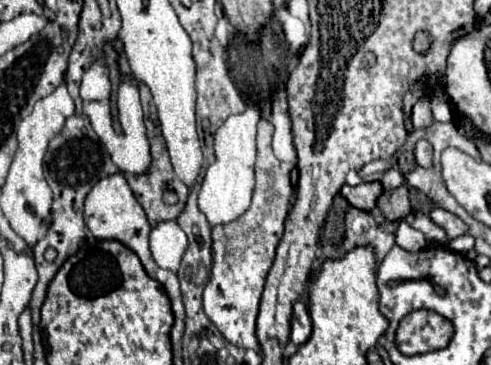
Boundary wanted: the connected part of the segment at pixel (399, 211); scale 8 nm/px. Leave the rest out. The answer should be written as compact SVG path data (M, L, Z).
M403 185L399 189L393 191L385 191L379 201L377 207L379 211L389 219L389 221L405 221L405 217L409 215L411 207L409 207L409 197L407 197L409 187Z

